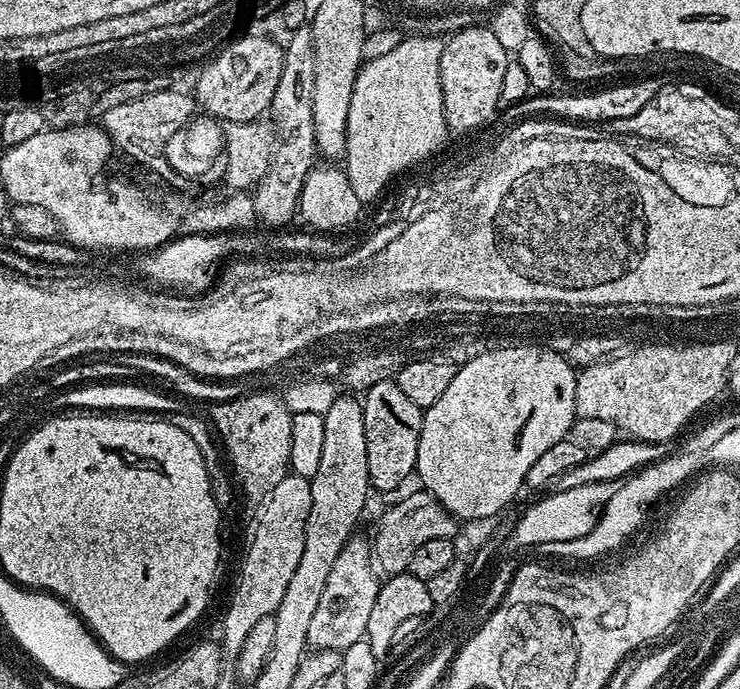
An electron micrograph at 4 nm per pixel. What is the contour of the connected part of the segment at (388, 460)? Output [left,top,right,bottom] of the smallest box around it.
[363,379,424,492]

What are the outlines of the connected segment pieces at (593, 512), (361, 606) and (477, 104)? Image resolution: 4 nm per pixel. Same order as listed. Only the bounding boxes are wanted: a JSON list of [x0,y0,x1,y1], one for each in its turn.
[[504,480,623,552],[308,534,381,653],[440,26,510,132]]

